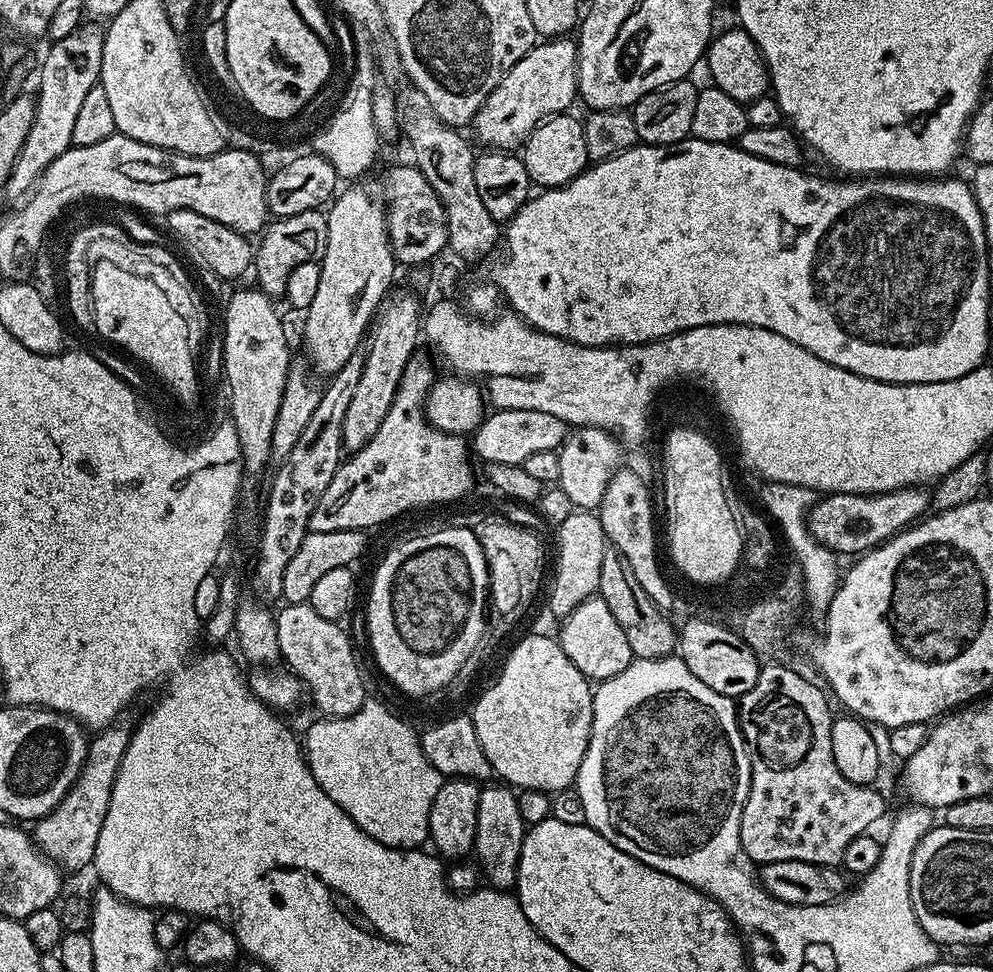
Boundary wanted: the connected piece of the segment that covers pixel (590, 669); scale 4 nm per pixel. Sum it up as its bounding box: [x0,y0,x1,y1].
[558,598,634,681]

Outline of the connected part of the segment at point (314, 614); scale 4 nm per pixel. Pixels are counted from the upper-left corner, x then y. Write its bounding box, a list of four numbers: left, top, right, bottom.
[275,603,366,719]

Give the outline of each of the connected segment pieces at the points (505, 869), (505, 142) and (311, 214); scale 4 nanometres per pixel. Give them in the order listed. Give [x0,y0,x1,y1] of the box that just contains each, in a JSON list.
[[474,782,526,890],[474,38,577,150],[254,210,328,297]]

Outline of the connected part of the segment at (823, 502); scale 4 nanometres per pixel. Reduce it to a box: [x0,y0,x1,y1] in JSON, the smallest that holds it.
[808,486,930,558]

